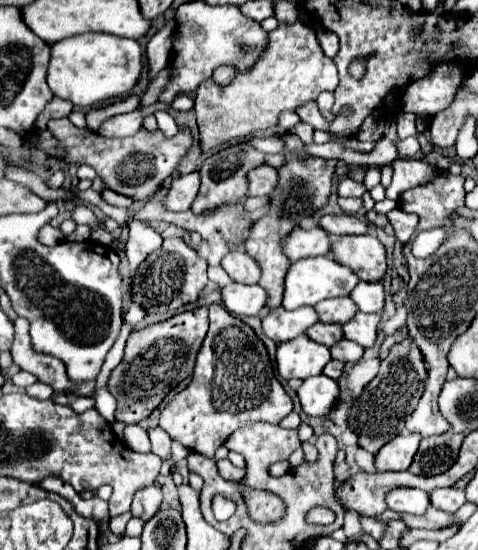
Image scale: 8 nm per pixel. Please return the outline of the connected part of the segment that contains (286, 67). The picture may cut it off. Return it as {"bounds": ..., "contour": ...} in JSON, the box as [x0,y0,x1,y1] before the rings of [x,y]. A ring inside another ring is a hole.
{"bounds":[194,20,336,152],"contour":[[[300,20],[290,26],[280,24],[274,32],[270,32],[268,48],[250,72],[236,76],[228,86],[218,86],[212,78],[198,86],[194,112],[200,128],[200,150],[208,152],[214,146],[234,138],[268,130],[278,124],[278,116],[282,112],[294,112],[296,108],[316,100],[320,92],[334,92],[336,86],[336,64],[322,52],[316,32]]]}

